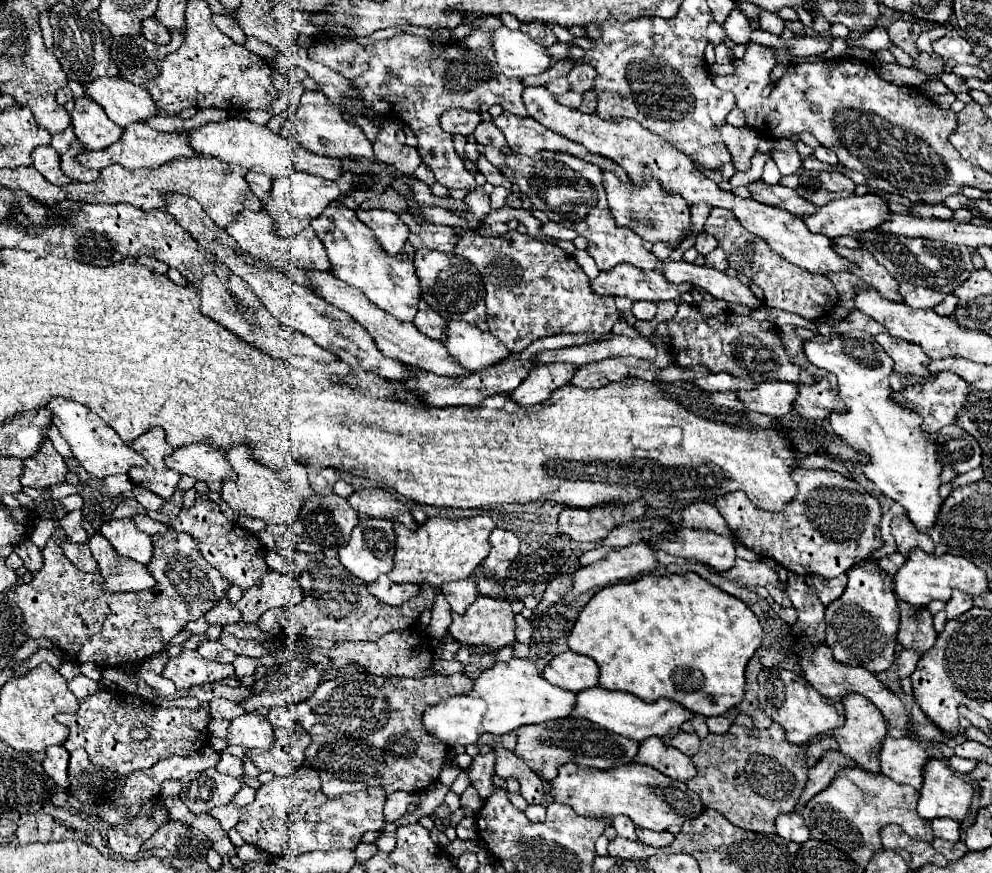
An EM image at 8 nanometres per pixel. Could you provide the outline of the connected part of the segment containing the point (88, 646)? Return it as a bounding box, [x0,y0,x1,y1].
[8,532,230,668]

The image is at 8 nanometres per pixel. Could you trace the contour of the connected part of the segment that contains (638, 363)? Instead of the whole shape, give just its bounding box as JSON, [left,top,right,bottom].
[570,356,652,388]

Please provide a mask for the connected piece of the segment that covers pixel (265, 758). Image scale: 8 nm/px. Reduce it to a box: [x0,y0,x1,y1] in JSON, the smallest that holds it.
[248,724,310,776]

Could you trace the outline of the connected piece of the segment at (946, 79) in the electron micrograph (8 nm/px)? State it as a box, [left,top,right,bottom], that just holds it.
[932,74,970,94]

